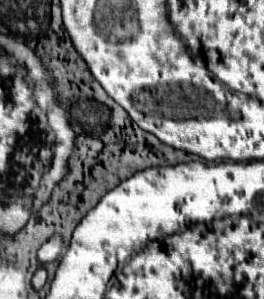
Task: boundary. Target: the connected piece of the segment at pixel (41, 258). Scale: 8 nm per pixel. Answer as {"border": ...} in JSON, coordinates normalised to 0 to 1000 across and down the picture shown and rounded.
{"border":[[[205,786],[197,799],[182,799],[152,833],[144,833],[144,880],[152,886],[174,886],[205,866],[227,860],[227,839],[235,839],[235,799],[220,786]]]}

